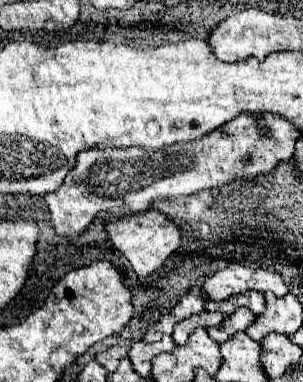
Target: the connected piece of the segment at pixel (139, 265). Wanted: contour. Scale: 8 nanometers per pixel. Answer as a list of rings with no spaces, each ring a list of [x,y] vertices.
[[[145,210],[145,212],[137,212],[137,214],[131,214],[131,216],[119,218],[115,222],[107,222],[105,230],[109,234],[111,246],[117,248],[119,252],[123,252],[123,256],[131,262],[137,276],[149,276],[181,244],[179,228],[173,222],[169,222],[169,218],[165,218],[157,210]]]

